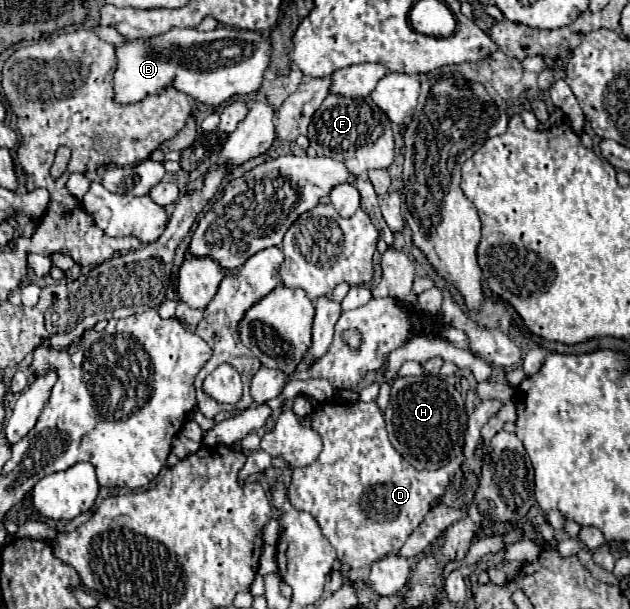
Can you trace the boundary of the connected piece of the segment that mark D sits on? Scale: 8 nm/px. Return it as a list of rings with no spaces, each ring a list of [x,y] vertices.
[[[376,401],[350,405],[326,403],[316,407],[306,421],[320,433],[324,449],[310,467],[292,471],[288,485],[292,505],[308,511],[318,521],[338,551],[338,559],[352,569],[362,569],[386,555],[396,555],[422,523],[426,511],[430,511],[430,503],[444,493],[462,457],[452,459],[438,471],[414,469],[390,445],[384,415]]]

